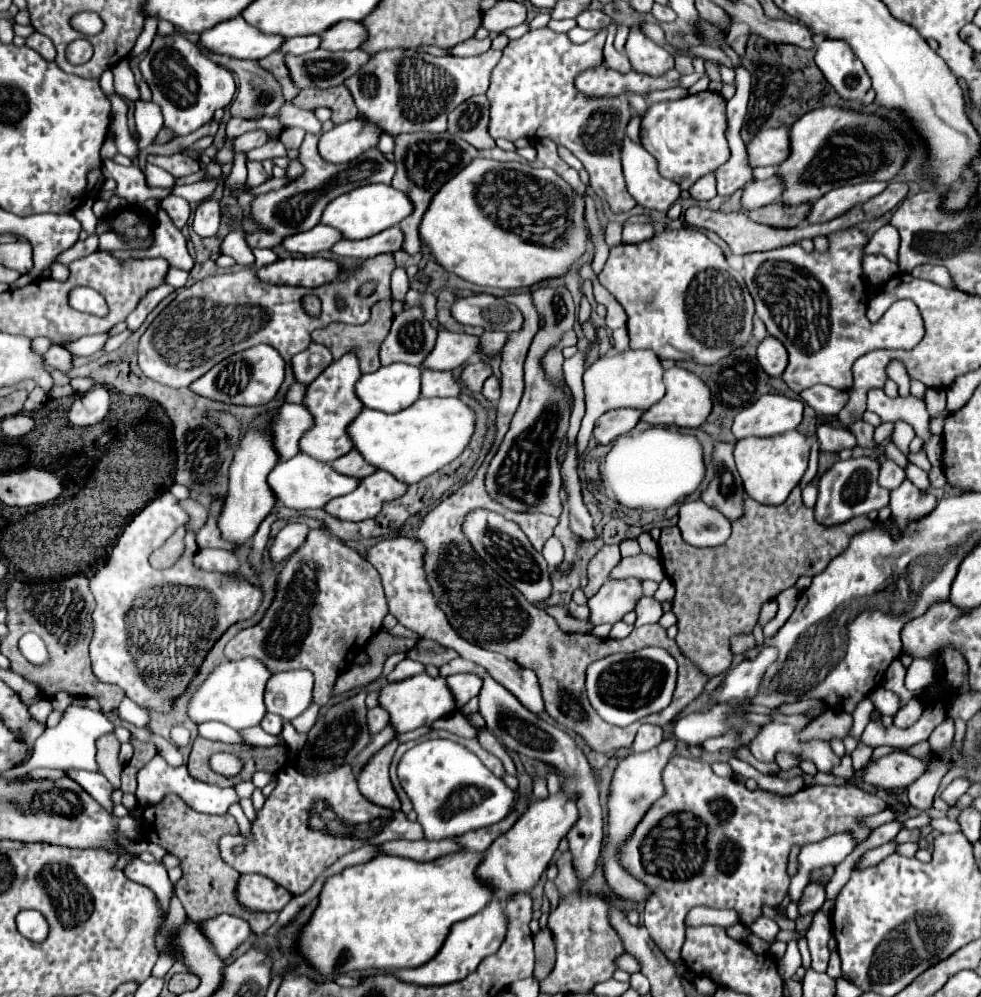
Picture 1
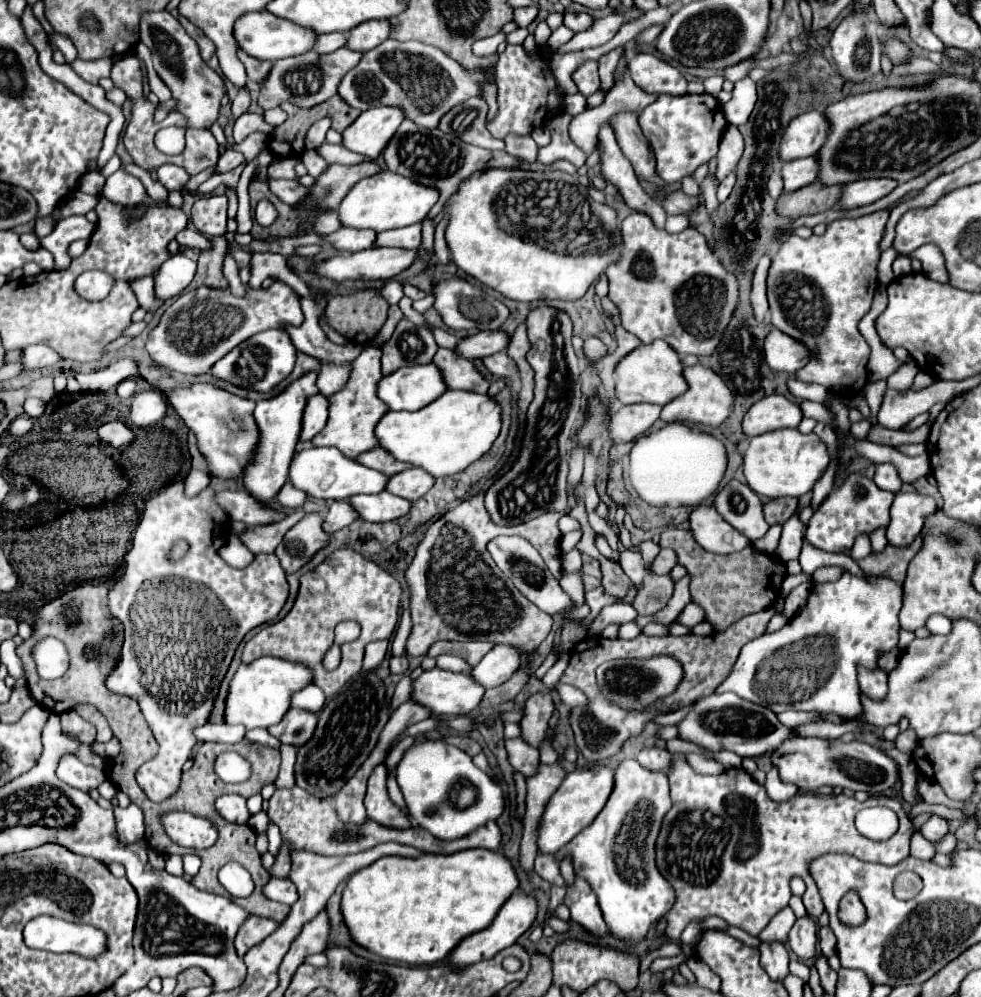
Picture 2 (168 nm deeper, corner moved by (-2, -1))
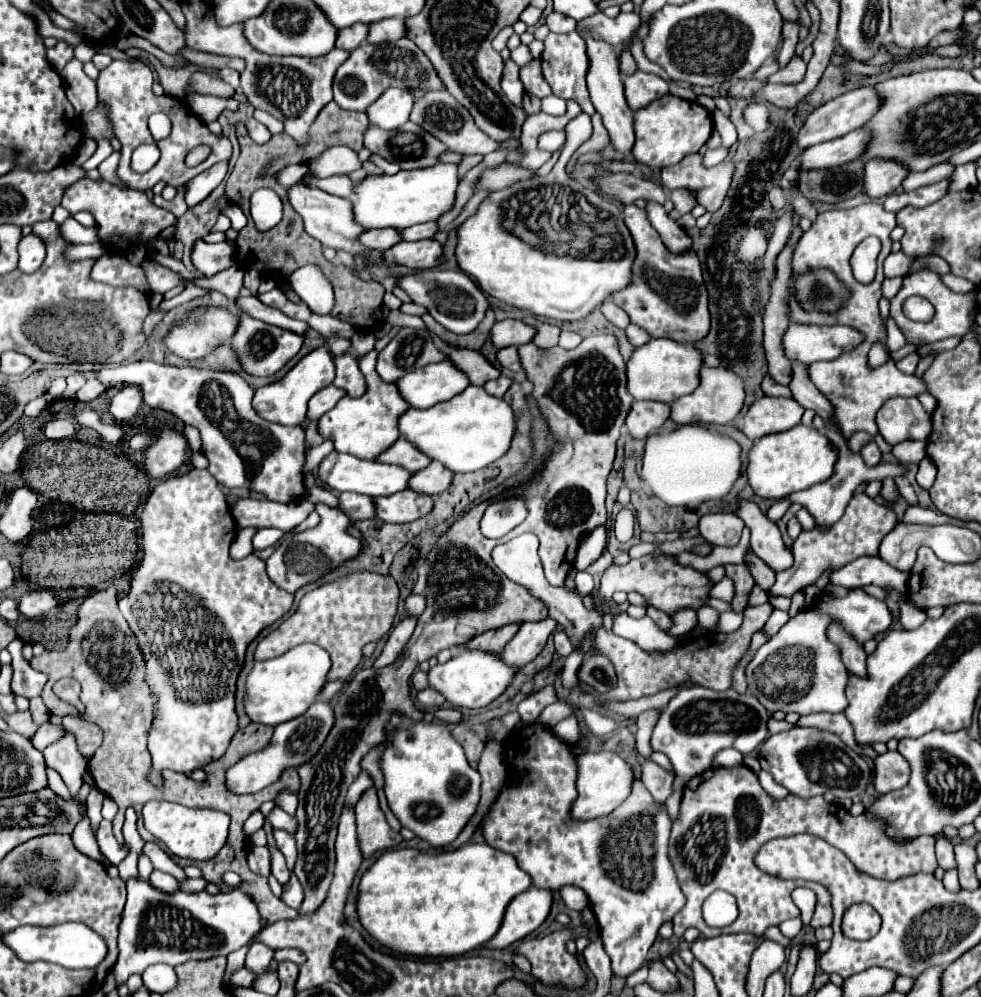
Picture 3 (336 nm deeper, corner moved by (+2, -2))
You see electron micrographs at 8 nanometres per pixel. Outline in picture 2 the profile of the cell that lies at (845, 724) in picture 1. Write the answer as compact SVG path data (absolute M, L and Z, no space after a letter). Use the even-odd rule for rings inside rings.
M712 693L694 701L690 713L676 725L678 739L690 741L702 749L712 753L716 751L734 751L740 757L760 757L764 753L772 753L786 741L788 737L796 737L796 733L784 727L772 709L764 705L754 705L750 701L742 701L736 693Z

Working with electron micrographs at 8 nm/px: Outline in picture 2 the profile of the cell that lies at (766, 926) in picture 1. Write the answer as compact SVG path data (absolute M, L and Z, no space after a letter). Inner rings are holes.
M764 943L760 945L760 963L764 971L770 975L774 981L784 981L784 977L790 973L788 971L788 951L784 943Z

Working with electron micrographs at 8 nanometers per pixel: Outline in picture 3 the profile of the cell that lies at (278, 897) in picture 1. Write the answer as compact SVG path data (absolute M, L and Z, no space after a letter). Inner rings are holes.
M292 874L290 876L290 880L282 886L282 902L284 904L288 904L290 908L294 908L294 910L298 910L298 906L302 904L302 898L304 898L304 894L302 894L302 886L300 886L300 882L298 882L298 878Z

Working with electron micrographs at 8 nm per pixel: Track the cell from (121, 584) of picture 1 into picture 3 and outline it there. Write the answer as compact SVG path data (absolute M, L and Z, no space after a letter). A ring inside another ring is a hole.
M194 468L186 476L174 476L158 484L144 506L140 524L142 562L132 576L128 594L118 600L118 608L140 644L146 664L146 684L156 698L148 734L152 768L146 778L152 786L160 786L162 770L168 768L188 774L194 768L202 768L202 764L218 760L226 752L238 728L234 692L246 646L262 628L286 614L294 598L270 580L266 562L258 556L250 554L242 560L230 558L228 548L236 536L236 526L226 496L208 470Z

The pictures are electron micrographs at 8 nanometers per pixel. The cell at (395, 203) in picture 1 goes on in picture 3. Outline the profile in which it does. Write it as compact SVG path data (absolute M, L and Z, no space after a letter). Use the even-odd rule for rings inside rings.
M456 164L430 166L430 170L400 170L398 174L378 174L366 176L364 180L354 184L352 192L352 212L354 220L370 230L370 228L406 228L422 222L436 220L442 212L450 210L454 202L458 186Z

